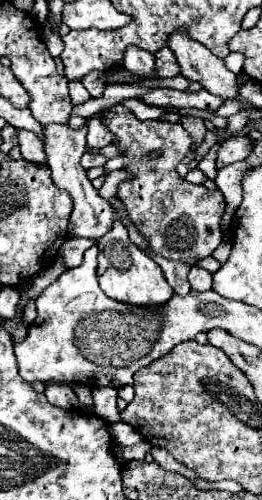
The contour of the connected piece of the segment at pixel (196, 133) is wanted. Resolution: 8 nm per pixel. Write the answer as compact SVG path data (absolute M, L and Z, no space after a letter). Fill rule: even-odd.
M181 116L181 120L179 120L181 124L183 124L183 128L189 132L189 136L191 136L191 140L199 146L201 144L201 140L203 140L203 136L205 136L205 132L207 132L207 128L205 128L205 122L203 122L203 118L191 118L191 116Z

